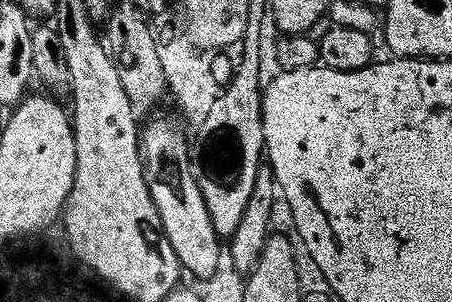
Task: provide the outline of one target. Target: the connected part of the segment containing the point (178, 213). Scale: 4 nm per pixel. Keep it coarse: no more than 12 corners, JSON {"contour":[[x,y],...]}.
{"contour":[[183,122],[140,137],[149,193],[183,270],[203,283],[224,249],[191,171]]}

